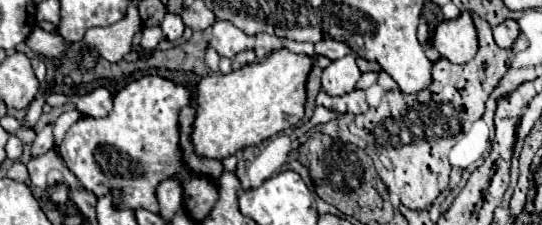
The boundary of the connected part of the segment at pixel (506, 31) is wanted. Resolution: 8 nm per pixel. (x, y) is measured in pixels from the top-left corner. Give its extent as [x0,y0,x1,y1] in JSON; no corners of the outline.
[493,20,521,48]

